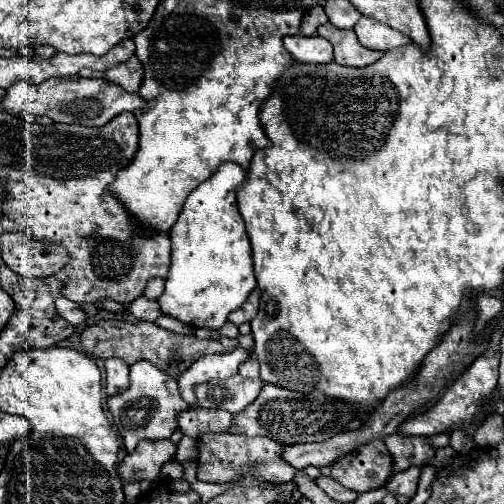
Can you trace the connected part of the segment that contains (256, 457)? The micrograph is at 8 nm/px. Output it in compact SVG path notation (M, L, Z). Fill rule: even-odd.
M207 433L197 439L199 449L199 469L197 479L207 483L235 483L245 477L255 477L263 483L289 483L295 475L295 469L283 459L283 445L269 437L247 437L241 433Z

